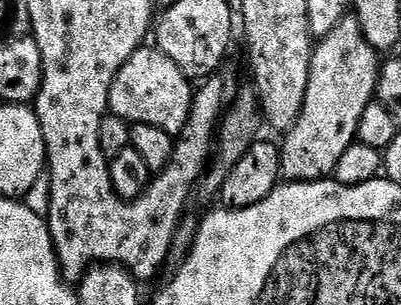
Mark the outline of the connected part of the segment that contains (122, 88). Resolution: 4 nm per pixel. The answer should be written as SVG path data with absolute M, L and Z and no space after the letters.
M142 47L112 80L108 108L111 116L120 117L132 125L150 123L150 127L162 127L162 131L179 135L192 114L193 96L193 82L176 66L174 59L155 47Z

